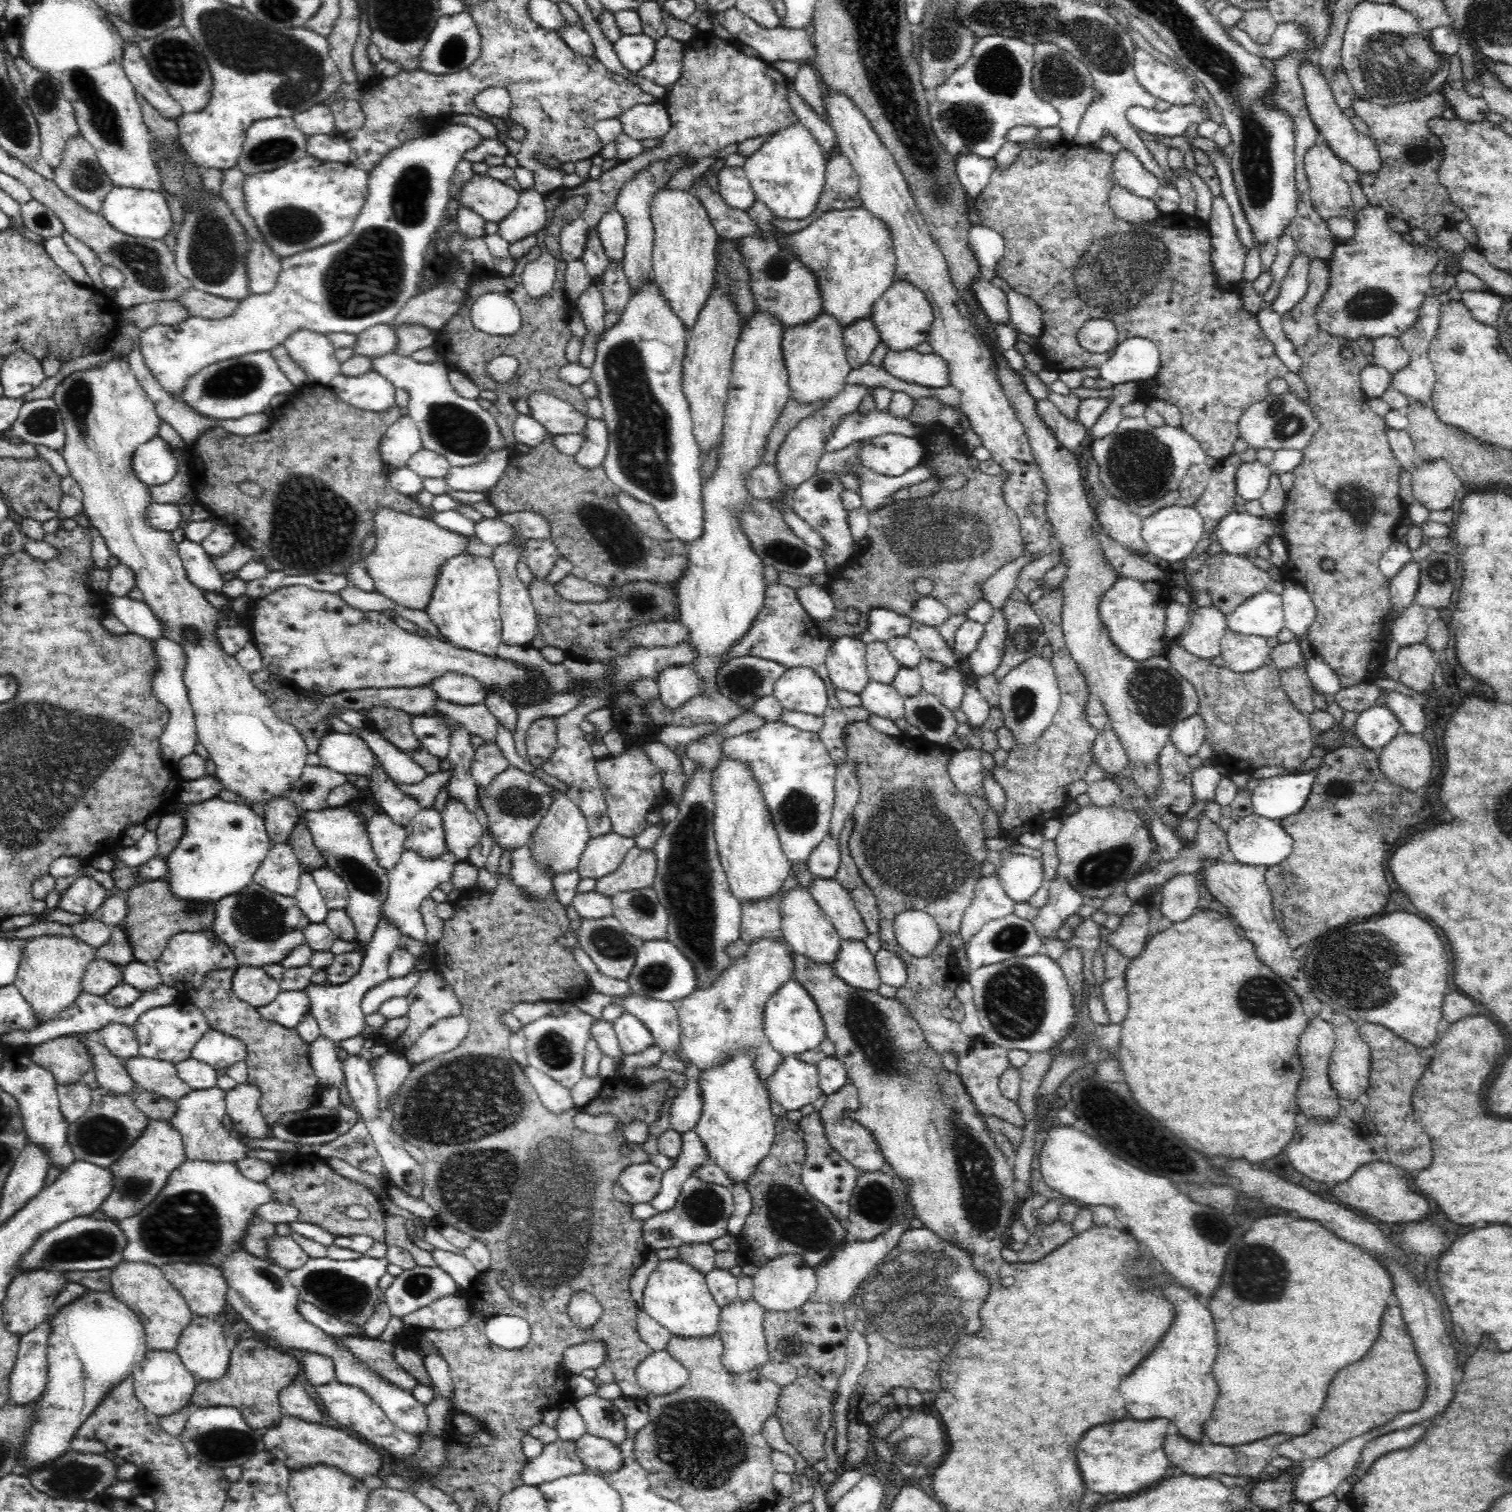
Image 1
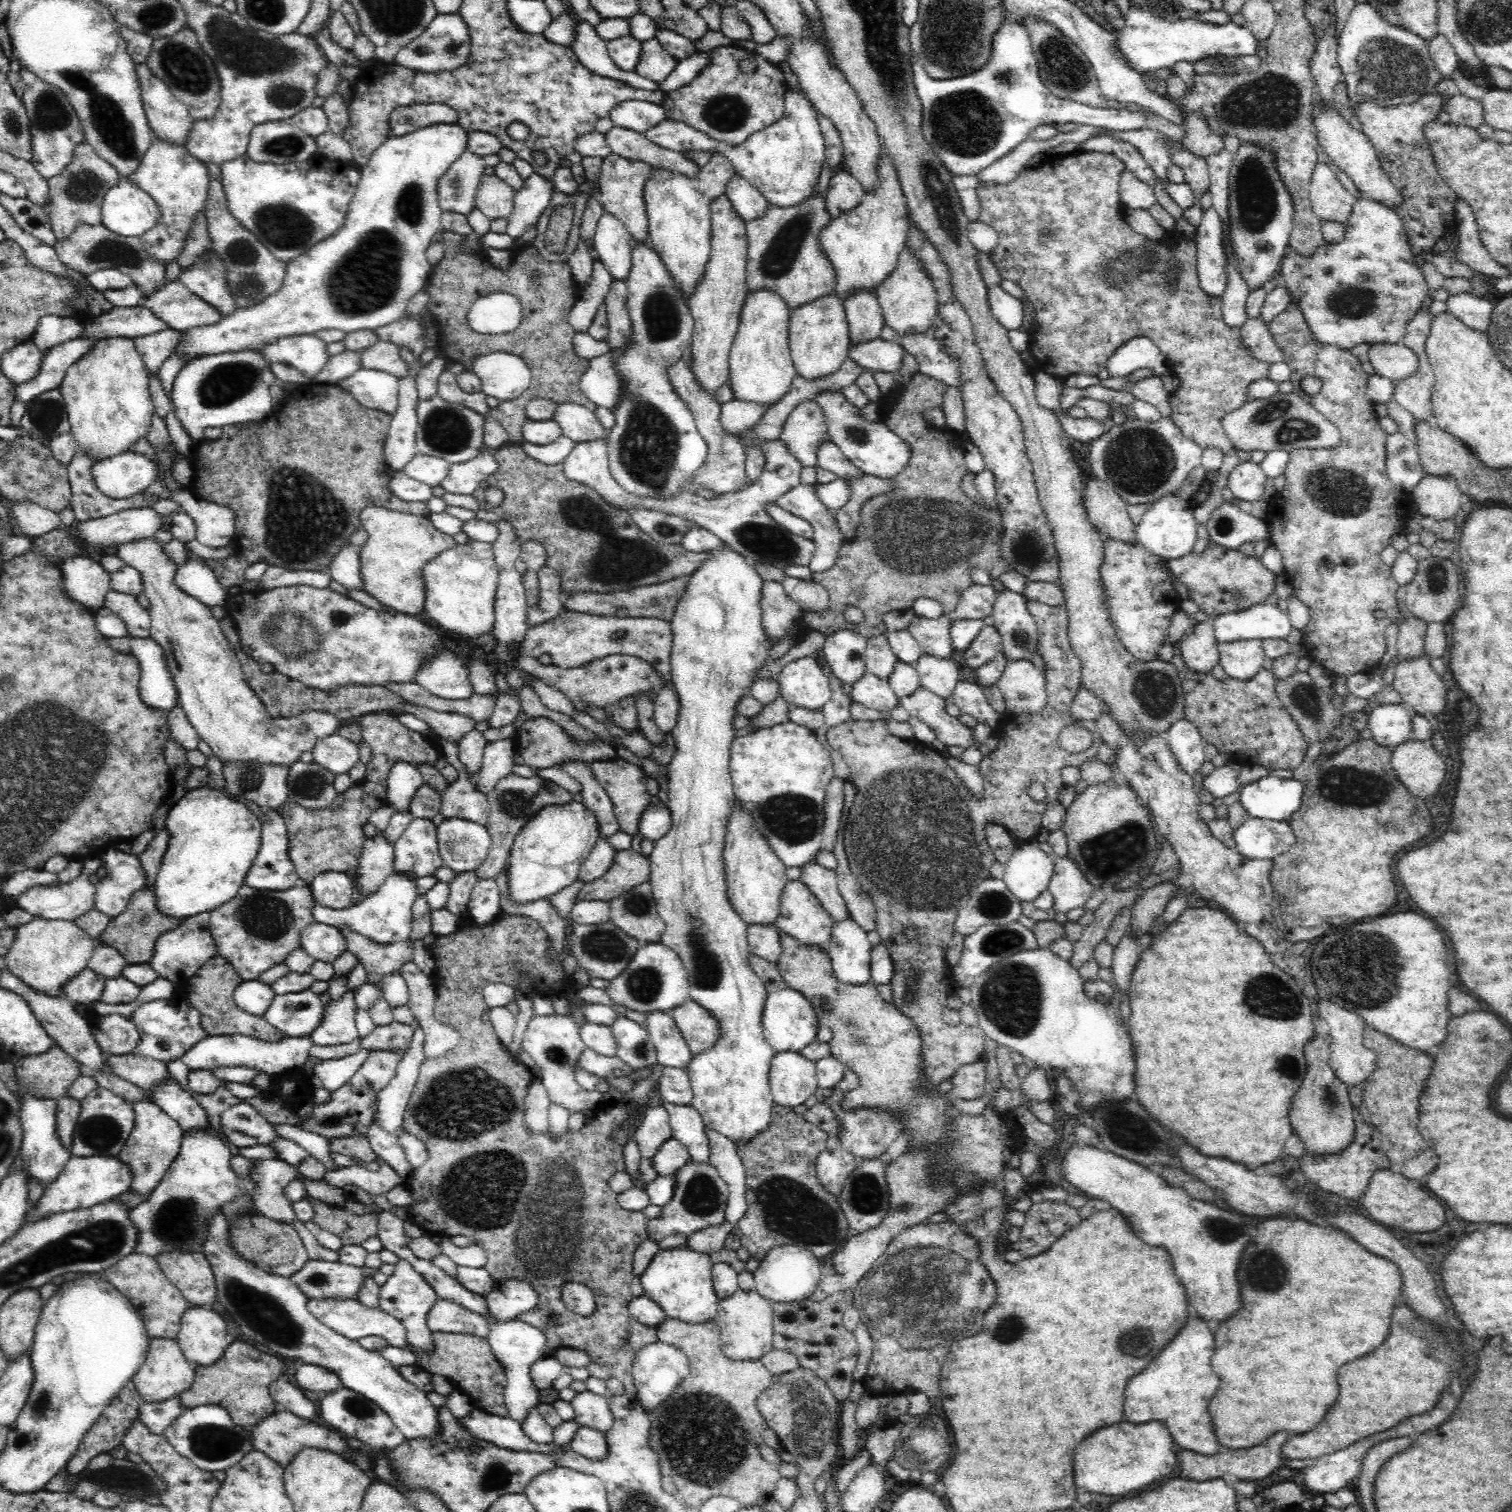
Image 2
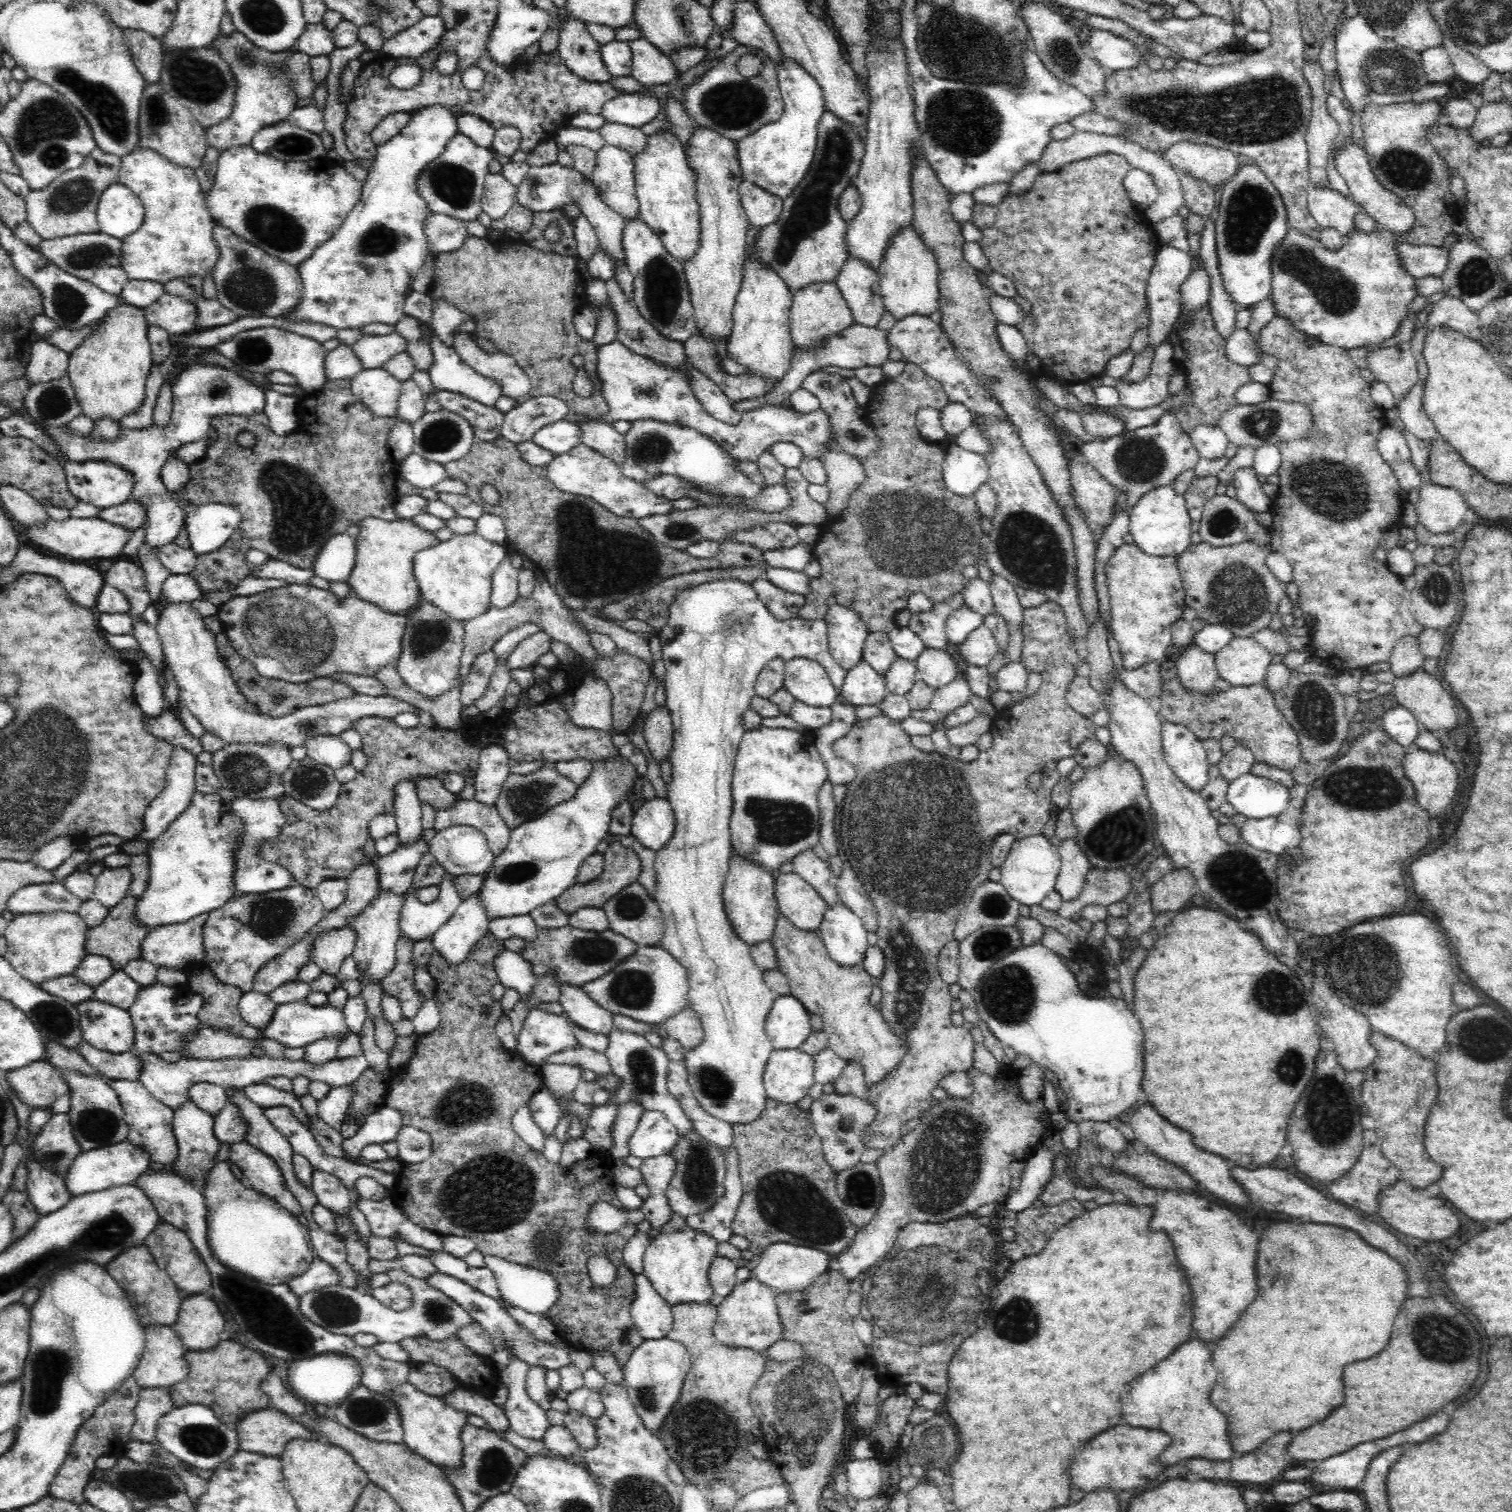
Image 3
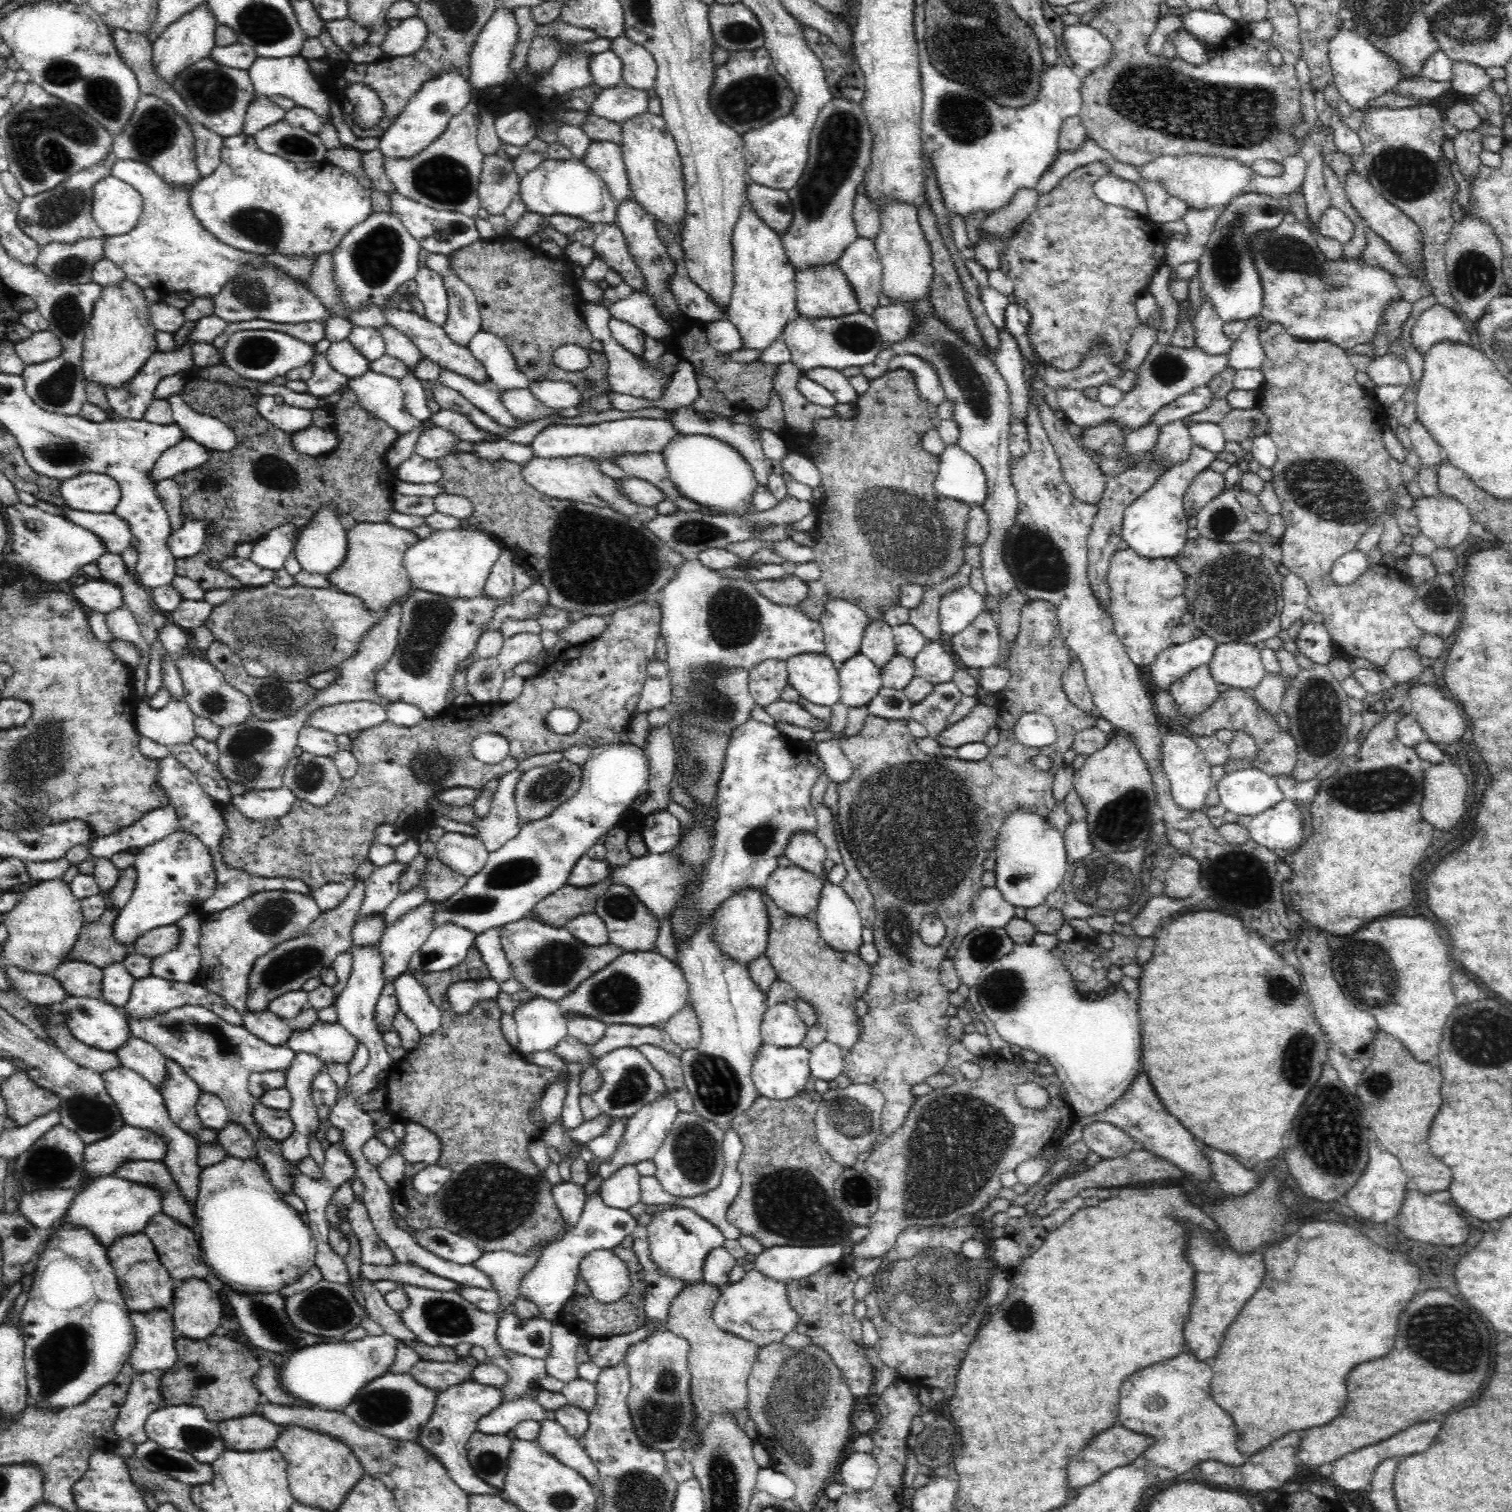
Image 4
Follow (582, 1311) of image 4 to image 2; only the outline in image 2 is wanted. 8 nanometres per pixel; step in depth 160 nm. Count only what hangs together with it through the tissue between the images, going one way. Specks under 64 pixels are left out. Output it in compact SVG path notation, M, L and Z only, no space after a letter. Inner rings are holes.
M502 912L498 916L496 921L486 925L476 925L476 923L462 922L458 930L449 935L436 935L435 941L428 947L431 957L435 961L436 969L432 974L432 981L437 989L437 998L433 1006L433 1013L436 1020L439 1020L442 1024L452 1026L454 1029L459 1030L461 1039L458 1044L450 1049L446 1056L441 1056L435 1059L426 1059L425 1062L419 1068L419 1076L416 1084L413 1088L412 1094L408 1100L406 1110L404 1110L404 1116L402 1118L402 1126L405 1132L410 1133L416 1139L420 1139L427 1150L427 1160L423 1165L420 1165L417 1169L413 1170L411 1177L404 1183L408 1190L413 1194L413 1198L417 1200L417 1203L411 1208L408 1208L409 1219L413 1224L418 1225L424 1232L430 1234L437 1234L438 1236L453 1237L456 1235L464 1235L470 1238L472 1245L478 1245L484 1249L486 1254L486 1263L483 1267L493 1282L500 1284L500 1282L510 1282L510 1280L516 1280L517 1282L524 1282L528 1284L537 1294L539 1294L538 1303L532 1310L526 1312L520 1312L517 1315L517 1320L534 1326L546 1340L546 1344L540 1352L540 1358L550 1357L554 1354L555 1350L560 1347L570 1346L587 1352L591 1358L591 1362L606 1366L609 1370L609 1374L617 1378L625 1388L625 1394L631 1396L638 1396L636 1392L634 1379L633 1379L633 1362L635 1354L650 1343L658 1342L657 1330L654 1327L642 1326L638 1323L634 1317L632 1317L629 1311L630 1302L633 1300L631 1292L631 1283L635 1275L633 1274L633 1260L635 1250L647 1239L645 1234L645 1228L648 1221L647 1216L640 1210L628 1210L622 1208L617 1201L617 1194L610 1188L609 1180L612 1175L617 1172L628 1173L624 1153L623 1145L616 1142L611 1134L617 1131L620 1127L624 1126L624 1122L629 1119L629 1110L617 1101L614 1103L606 1103L602 1100L596 1106L596 1120L598 1120L598 1146L592 1142L592 1134L590 1138L584 1138L582 1131L572 1132L569 1128L566 1128L560 1136L551 1136L551 1132L532 1132L525 1123L525 1098L527 1090L531 1085L531 1082L536 1080L532 1076L529 1064L526 1060L518 1060L507 1047L502 1044L500 1038L496 1034L494 1025L489 1017L490 1007L484 1000L483 990L488 984L507 984L513 988L520 987L523 983L527 987L532 987L537 993L542 993L546 996L558 995L566 998L567 994L577 990L572 976L566 974L564 970L562 960L553 960L549 958L549 950L551 949L551 940L547 936L546 931L540 927L540 924L536 921L520 915L510 915ZM570 1282L581 1283L585 1285L596 1298L596 1305L594 1312L590 1314L590 1318L583 1318L578 1314L570 1311L565 1306L565 1303L561 1298L562 1286L569 1284Z

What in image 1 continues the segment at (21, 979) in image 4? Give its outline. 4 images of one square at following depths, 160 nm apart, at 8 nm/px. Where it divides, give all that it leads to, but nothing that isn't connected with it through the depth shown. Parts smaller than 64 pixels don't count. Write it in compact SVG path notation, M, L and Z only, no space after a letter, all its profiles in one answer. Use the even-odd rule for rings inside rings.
M94 958L87 966L82 979L83 992L105 996L112 988L123 982L124 967L101 958Z

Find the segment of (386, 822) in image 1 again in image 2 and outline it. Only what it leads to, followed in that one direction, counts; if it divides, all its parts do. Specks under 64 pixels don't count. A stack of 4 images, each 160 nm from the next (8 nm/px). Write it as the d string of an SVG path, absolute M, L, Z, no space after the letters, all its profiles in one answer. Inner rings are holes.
M377 831L372 838L366 838L362 858L355 872L363 894L376 892L394 872L394 844L388 841L384 832Z

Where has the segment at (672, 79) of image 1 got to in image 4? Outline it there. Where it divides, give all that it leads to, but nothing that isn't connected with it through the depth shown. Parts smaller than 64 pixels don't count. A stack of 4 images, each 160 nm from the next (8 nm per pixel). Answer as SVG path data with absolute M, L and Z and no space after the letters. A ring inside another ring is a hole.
M622 35L613 39L611 49L623 62L623 80L638 90L652 90L657 75L657 62L643 46Z

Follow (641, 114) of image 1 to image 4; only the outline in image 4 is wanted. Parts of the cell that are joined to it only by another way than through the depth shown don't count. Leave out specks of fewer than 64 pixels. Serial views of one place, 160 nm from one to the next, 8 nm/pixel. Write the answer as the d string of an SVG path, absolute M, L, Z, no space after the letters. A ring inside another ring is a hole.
M622 80L601 92L591 105L590 114L622 124L636 115L648 113L649 100L646 90L632 88Z

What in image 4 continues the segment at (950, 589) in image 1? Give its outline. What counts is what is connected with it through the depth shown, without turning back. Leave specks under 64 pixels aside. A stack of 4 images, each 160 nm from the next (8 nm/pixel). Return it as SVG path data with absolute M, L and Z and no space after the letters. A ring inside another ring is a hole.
M908 370L888 371L882 378L871 380L869 389L861 395L858 395L858 414L854 414L852 418L839 419L838 417L823 418L814 421L814 442L818 444L820 452L822 452L822 460L816 460L819 474L821 474L821 485L825 488L825 499L823 500L817 511L817 524L811 532L815 545L814 562L821 570L821 578L816 582L808 582L806 586L809 588L806 600L803 600L798 609L806 614L806 617L812 621L820 620L826 603L832 599L846 599L848 602L854 603L865 612L869 621L884 621L884 612L888 607L900 605L899 590L902 586L908 584L918 584L924 588L930 586L938 586L942 582L946 582L948 578L956 576L961 566L965 563L964 548L968 546L965 539L966 525L969 523L970 506L965 502L958 501L954 498L947 498L934 493L933 482L939 470L939 457L934 456L926 450L922 445L923 435L928 430L937 429L941 418L938 414L938 407L931 405L931 396L924 396L917 389L917 378L914 373ZM826 436L828 446L822 446L818 440ZM910 546L910 550L908 550Z

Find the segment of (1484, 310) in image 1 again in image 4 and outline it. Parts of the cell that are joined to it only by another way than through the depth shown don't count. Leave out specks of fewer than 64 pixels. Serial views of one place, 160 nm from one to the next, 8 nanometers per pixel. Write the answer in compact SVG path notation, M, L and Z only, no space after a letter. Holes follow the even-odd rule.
M1436 304L1416 320L1411 332L1412 344L1422 355L1430 350L1432 344L1442 340L1469 344L1470 328L1475 324L1469 322L1471 326L1468 327L1466 320L1469 320L1466 316L1456 315L1452 309Z

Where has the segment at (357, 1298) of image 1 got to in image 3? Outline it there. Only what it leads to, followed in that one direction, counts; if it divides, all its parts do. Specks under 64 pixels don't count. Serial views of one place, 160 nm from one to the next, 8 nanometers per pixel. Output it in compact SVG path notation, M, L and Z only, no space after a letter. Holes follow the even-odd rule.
M316 1256L306 1272L298 1277L291 1278L287 1284L292 1293L302 1297L304 1294L318 1292L322 1288L338 1286L342 1283L340 1283L338 1271L334 1267L330 1267L326 1260Z

